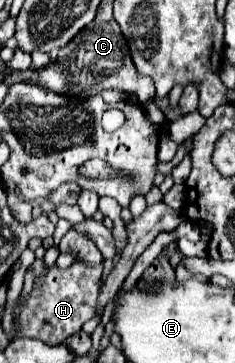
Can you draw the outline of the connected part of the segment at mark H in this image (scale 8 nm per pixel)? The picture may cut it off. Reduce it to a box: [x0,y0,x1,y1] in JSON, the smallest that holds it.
[16,261,102,345]

